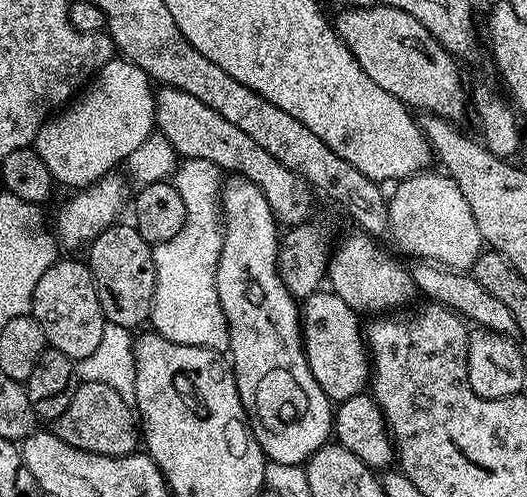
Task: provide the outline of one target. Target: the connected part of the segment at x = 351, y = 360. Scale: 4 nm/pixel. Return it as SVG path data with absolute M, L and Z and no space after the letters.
M320 288L315 293L301 302L301 325L303 328L303 351L309 360L309 368L321 384L325 396L330 398L332 403L338 404L349 400L349 396L357 396L368 389L372 363L369 361L369 351L365 341L365 330L359 326L360 315L341 296L331 293L330 289Z

